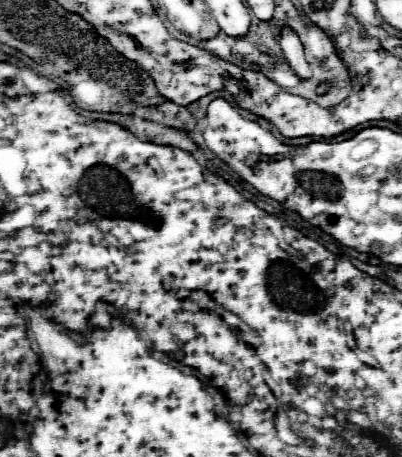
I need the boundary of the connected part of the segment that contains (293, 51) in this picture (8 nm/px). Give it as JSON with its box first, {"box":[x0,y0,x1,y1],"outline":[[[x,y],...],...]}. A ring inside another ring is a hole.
{"box":[284,27,312,81],"outline":[[[284,27],[284,59],[294,69],[294,73],[298,75],[300,81],[308,81],[312,77],[312,69],[306,61],[302,43],[300,43],[296,31],[290,27]]]}

